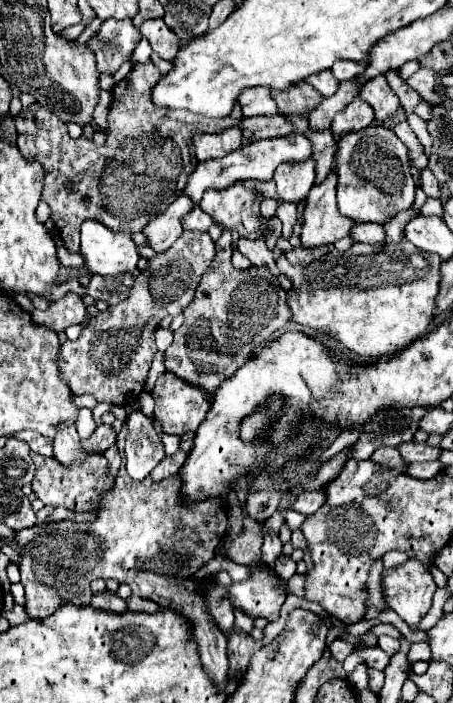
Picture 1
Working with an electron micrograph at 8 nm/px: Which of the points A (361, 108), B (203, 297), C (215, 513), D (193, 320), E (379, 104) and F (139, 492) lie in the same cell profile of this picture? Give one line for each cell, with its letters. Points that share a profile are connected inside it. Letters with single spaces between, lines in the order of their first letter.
A
B D
C F
E

